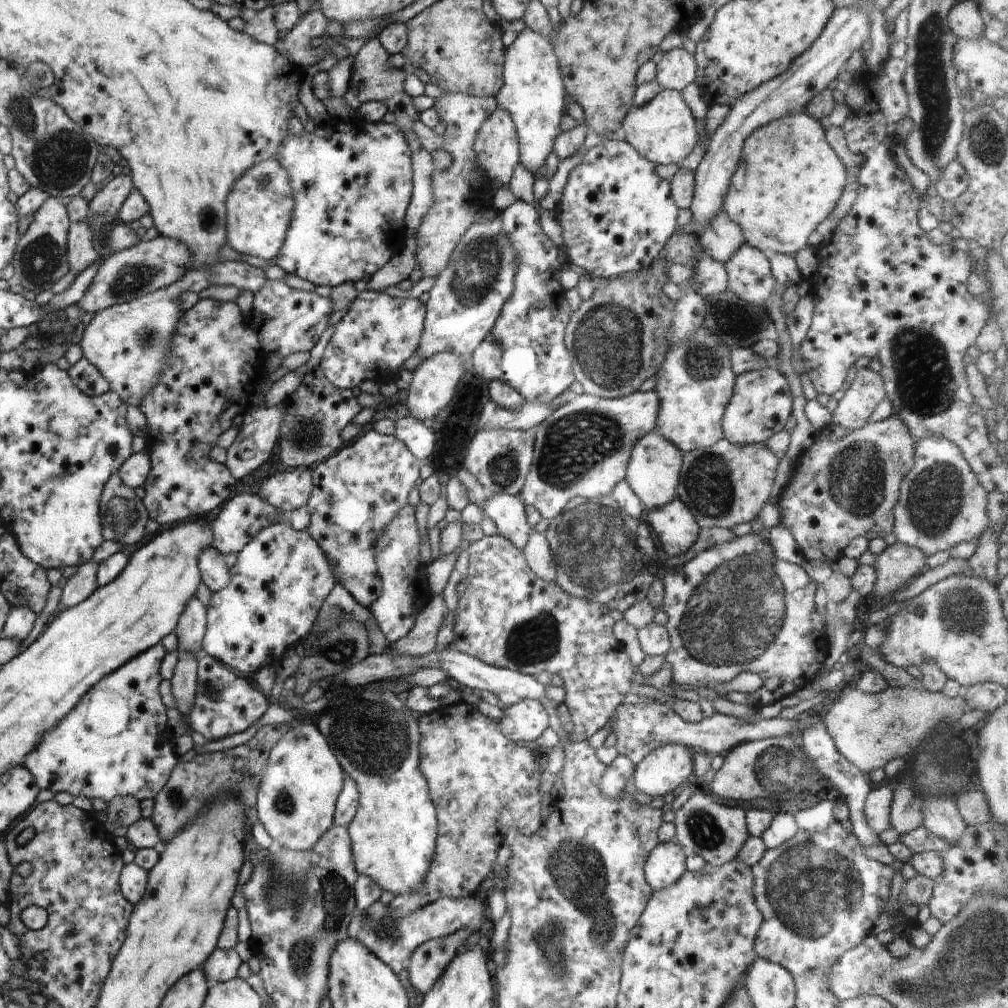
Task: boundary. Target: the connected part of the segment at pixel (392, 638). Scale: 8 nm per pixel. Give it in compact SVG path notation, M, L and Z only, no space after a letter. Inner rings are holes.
M410 504L400 508L394 520L384 528L384 532L374 542L376 566L383 583L382 592L370 609L389 646L412 630L416 616L431 596L426 583L426 565L420 562L420 534L414 514L415 509Z

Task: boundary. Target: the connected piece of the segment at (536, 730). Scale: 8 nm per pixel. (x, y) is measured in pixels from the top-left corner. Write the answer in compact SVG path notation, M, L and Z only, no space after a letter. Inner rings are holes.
M524 699L503 707L504 716L498 726L508 740L531 744L549 727L549 718L540 701Z

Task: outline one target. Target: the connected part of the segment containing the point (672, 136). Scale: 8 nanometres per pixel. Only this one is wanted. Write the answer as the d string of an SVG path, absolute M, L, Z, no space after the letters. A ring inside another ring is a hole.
M661 89L648 104L632 108L623 120L621 131L626 142L655 165L681 164L701 138L694 114L681 92L668 89Z

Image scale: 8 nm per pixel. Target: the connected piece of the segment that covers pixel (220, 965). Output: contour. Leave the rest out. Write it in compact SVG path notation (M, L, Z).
M216 946L201 969L206 976L206 982L214 980L214 982L222 983L236 977L240 964L242 961L235 949L222 950Z

